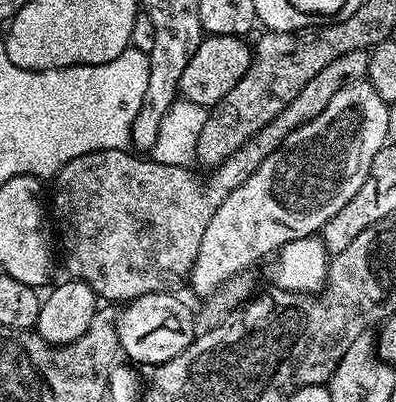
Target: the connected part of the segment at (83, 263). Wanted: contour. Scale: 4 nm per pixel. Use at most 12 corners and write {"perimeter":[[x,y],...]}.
{"perimeter":[[345,51],[198,177],[77,155],[51,205],[72,278],[118,303],[188,280],[209,219],[352,81]]}

